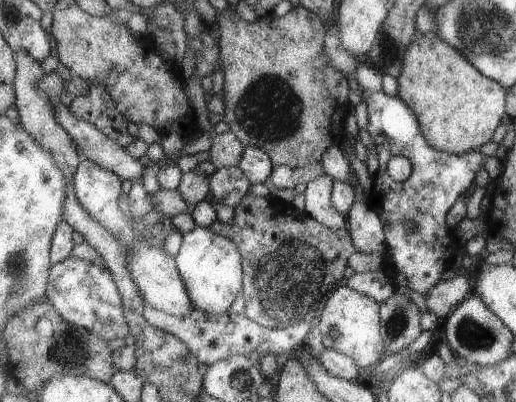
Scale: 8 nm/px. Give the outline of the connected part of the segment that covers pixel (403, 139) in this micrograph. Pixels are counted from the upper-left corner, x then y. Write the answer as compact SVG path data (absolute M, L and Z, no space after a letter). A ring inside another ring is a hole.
M381 91L365 94L363 101L370 114L370 124L364 132L374 138L380 164L376 174L378 196L372 198L382 206L380 216L384 216L382 221L386 230L388 254L394 267L406 275L410 288L427 296L443 280L442 274L456 256L456 240L450 238L448 212L458 202L458 198L475 184L474 180L487 158L478 151L452 155L435 150L422 134L416 114L400 96L389 96ZM399 155L406 156L414 170L404 183L396 182L387 172L388 162Z

